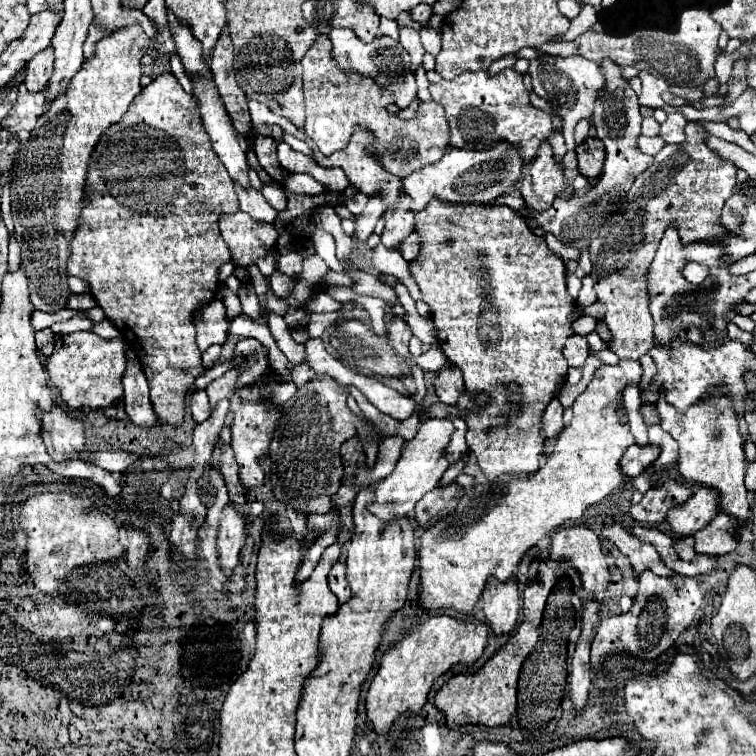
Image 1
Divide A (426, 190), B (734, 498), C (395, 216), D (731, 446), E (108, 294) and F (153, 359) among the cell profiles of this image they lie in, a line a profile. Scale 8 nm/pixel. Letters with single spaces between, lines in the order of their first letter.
A
B D
C
E F

